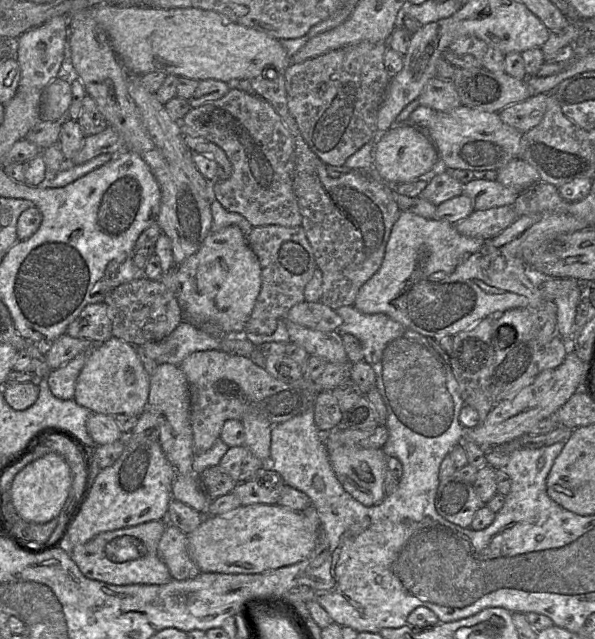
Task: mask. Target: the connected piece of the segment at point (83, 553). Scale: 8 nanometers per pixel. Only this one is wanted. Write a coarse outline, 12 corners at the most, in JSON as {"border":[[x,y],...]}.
{"border":[[167,520],[100,533],[69,549],[88,579],[171,580],[157,546]]}

